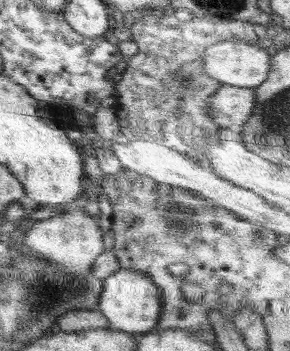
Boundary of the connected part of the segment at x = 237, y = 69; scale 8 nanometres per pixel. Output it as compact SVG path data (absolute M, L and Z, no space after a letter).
M227 40L209 46L203 52L203 70L223 85L255 88L271 69L269 54L258 44Z

